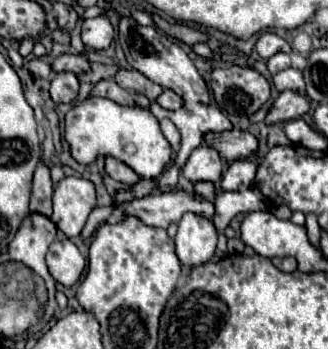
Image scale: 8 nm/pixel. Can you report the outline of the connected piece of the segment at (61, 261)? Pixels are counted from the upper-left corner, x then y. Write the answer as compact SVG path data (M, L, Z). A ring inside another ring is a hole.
M63 239L63 241L55 241L49 247L47 267L49 267L51 277L57 283L71 287L79 281L83 267L85 267L85 259L83 259L81 251L69 239Z

